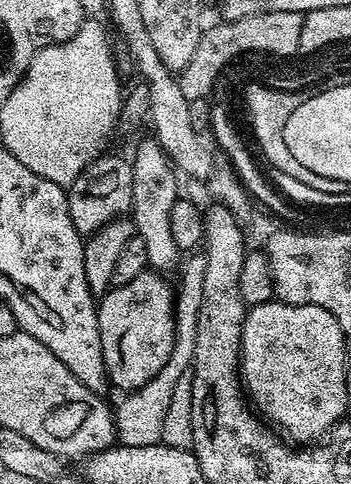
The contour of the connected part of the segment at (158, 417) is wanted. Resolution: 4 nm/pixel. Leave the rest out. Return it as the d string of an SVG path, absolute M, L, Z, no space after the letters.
M191 253L183 263L182 282L178 284L175 297L175 325L174 342L168 361L160 368L152 381L132 393L127 393L118 406L115 407L115 433L117 441L123 446L150 446L161 443L165 415L172 402L174 387L184 374L184 371L193 367L196 350L196 331L199 321L200 307L203 302L204 269L206 257L203 253Z

